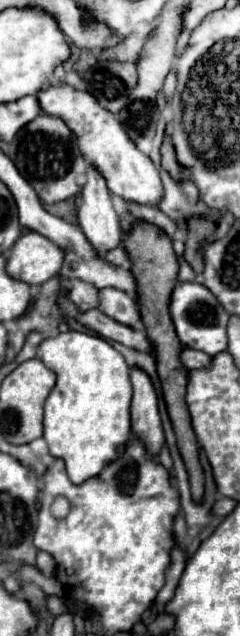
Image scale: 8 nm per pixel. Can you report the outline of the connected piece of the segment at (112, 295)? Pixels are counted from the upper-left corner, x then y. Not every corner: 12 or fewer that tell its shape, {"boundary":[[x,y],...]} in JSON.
{"boundary":[[100,290],[100,310],[124,326],[142,326],[134,298]]}

